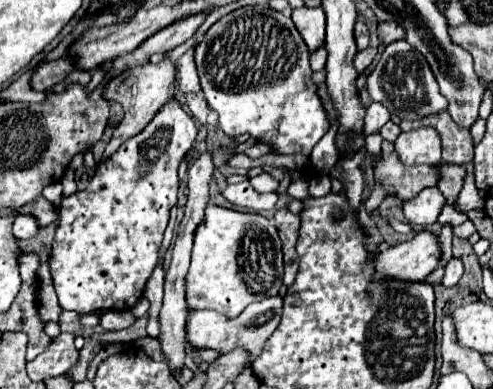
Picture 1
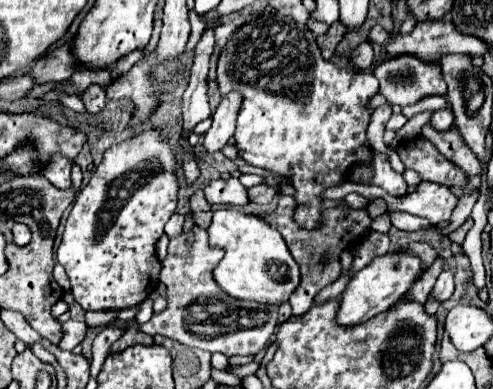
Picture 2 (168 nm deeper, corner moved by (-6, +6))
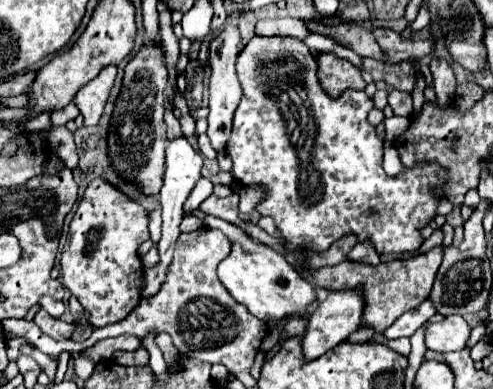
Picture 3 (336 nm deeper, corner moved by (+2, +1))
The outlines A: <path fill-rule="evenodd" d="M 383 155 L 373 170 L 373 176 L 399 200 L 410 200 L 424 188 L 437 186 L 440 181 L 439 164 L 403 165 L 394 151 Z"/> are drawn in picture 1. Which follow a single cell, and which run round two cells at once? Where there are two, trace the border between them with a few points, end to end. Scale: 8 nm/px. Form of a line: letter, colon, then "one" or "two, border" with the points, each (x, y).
A: one

